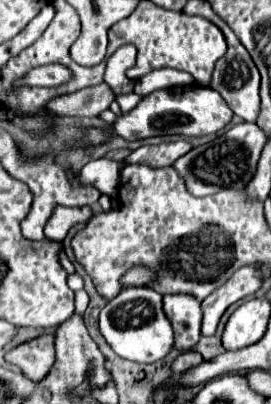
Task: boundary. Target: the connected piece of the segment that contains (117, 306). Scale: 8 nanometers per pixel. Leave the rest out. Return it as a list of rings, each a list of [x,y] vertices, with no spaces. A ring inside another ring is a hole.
[[[127,288],[101,310],[99,330],[121,358],[149,364],[163,360],[173,350],[173,328],[163,312],[161,298],[163,296],[151,288]]]

